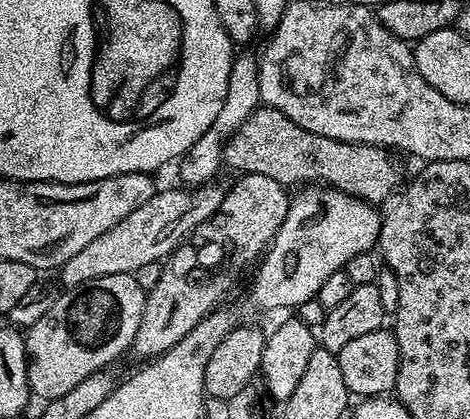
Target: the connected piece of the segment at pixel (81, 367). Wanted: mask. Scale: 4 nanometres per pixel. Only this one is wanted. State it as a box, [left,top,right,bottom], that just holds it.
[25,273,147,402]

